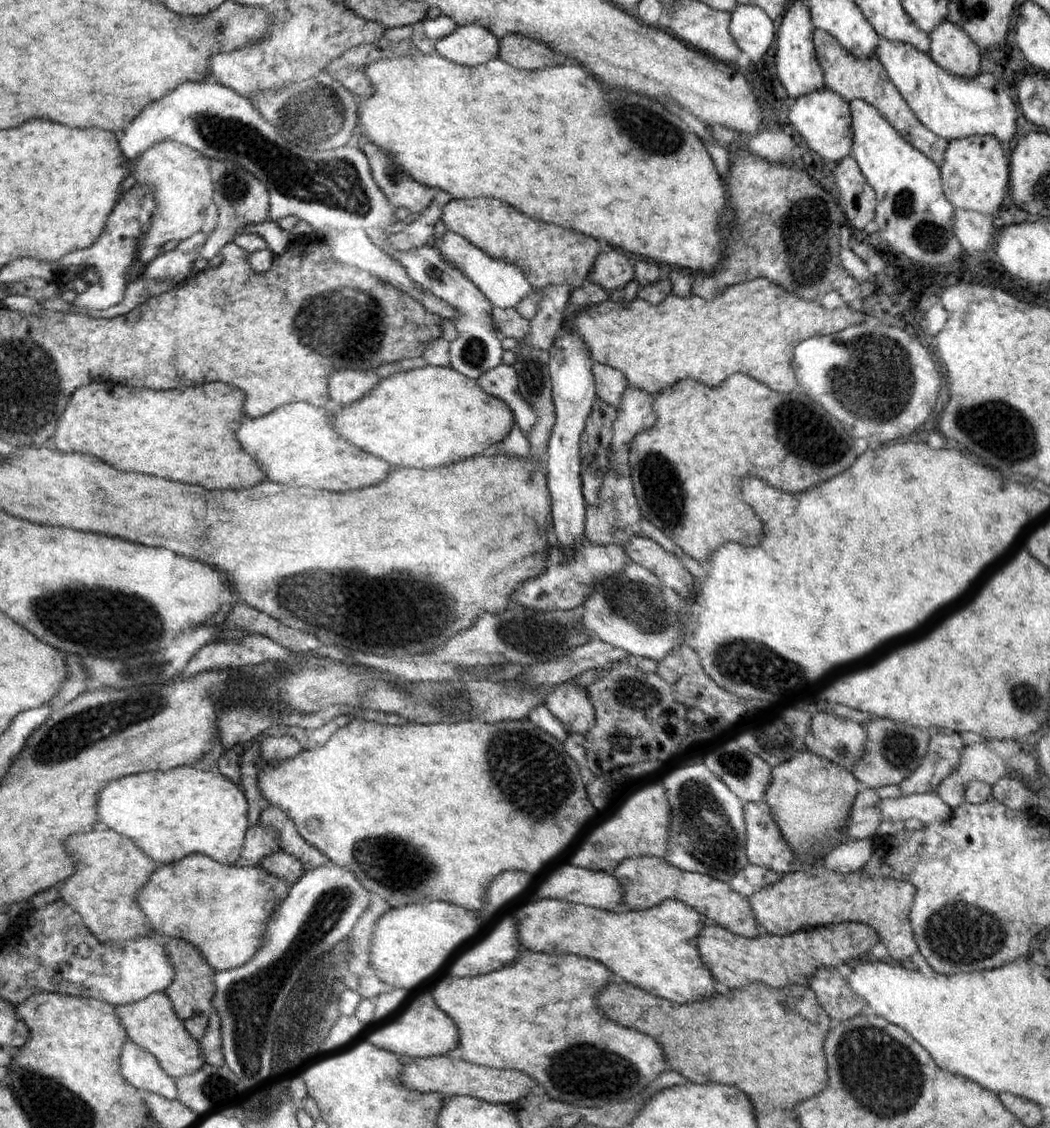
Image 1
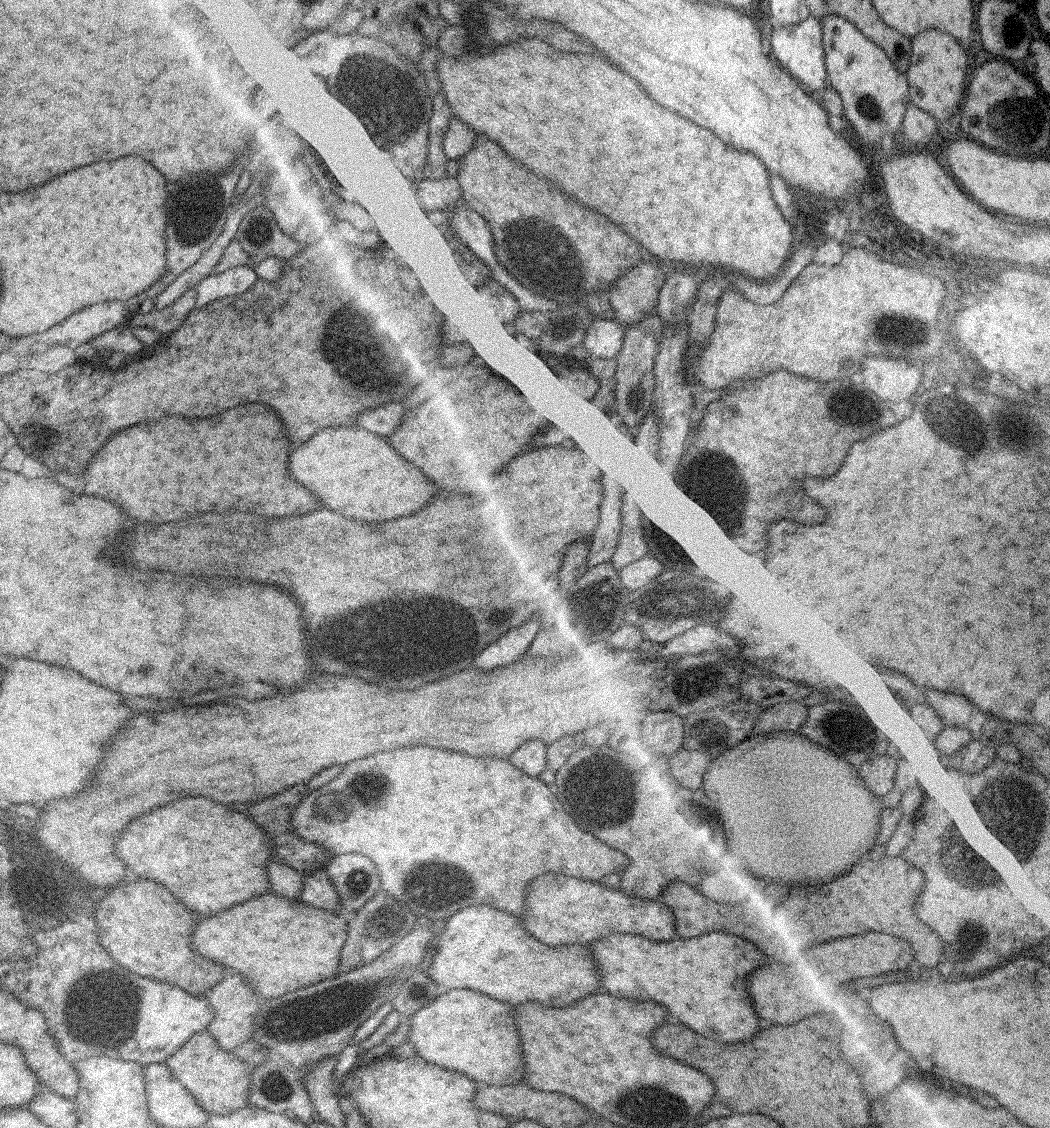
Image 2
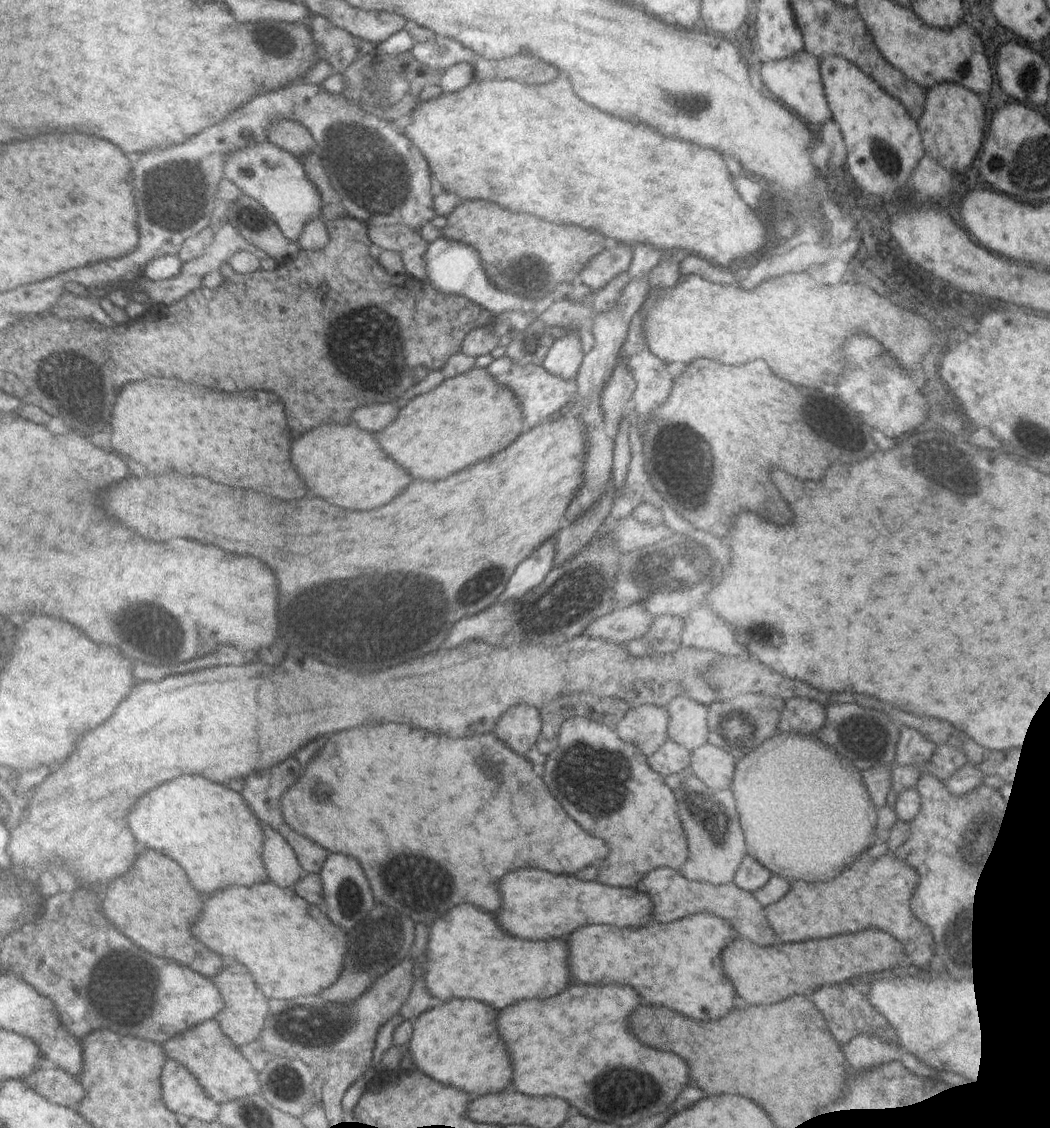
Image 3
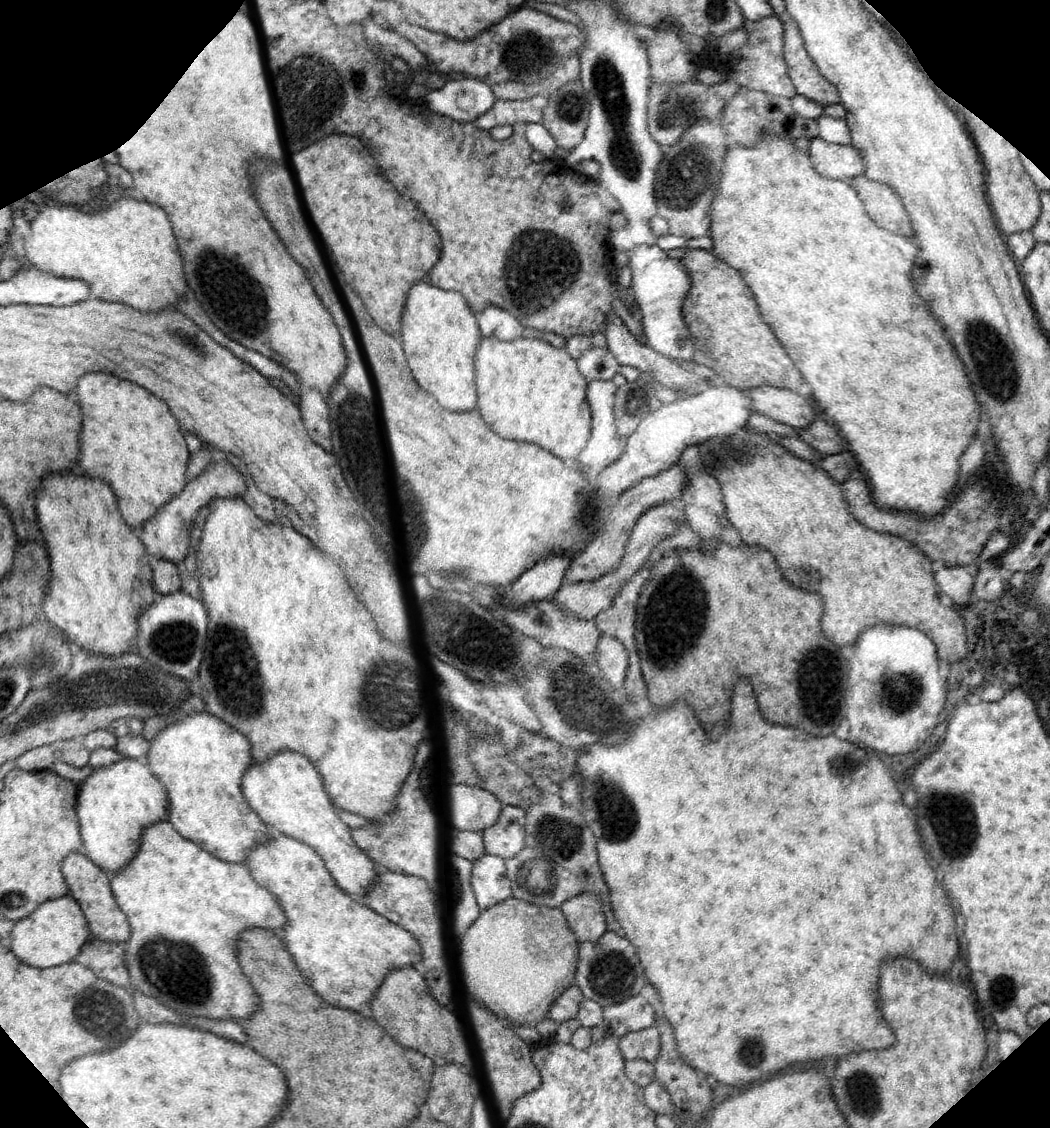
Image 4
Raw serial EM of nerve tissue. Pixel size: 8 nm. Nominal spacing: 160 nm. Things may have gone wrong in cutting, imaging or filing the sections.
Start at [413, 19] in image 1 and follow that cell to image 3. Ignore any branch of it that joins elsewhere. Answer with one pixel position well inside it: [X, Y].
[375, 27]

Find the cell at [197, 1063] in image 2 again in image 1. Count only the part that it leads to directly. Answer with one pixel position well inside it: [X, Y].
[156, 1026]

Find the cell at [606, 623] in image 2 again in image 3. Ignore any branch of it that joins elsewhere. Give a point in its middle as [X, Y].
[568, 600]

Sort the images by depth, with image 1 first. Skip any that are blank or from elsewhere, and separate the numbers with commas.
1, 4, 3, 2

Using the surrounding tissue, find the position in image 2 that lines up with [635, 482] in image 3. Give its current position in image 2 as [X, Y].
[615, 531]

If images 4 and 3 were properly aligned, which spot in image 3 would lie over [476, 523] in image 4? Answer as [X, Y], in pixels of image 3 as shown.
[458, 547]

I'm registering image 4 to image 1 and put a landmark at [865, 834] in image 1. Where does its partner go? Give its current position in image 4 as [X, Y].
[536, 1010]

